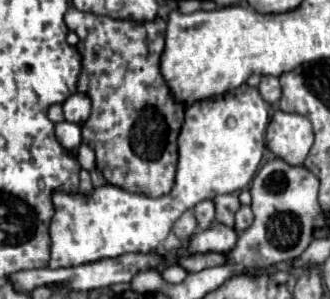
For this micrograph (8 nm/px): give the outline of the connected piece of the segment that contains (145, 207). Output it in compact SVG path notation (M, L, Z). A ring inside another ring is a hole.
M243 83L233 91L187 107L179 135L177 179L171 193L153 199L117 185L95 187L89 195L53 191L51 199L55 215L49 227L49 267L77 267L107 257L121 257L125 253L157 251L183 211L193 209L207 197L213 199L221 193L235 193L249 185L265 151L263 131L267 129L267 123L267 103L259 95L257 87Z

